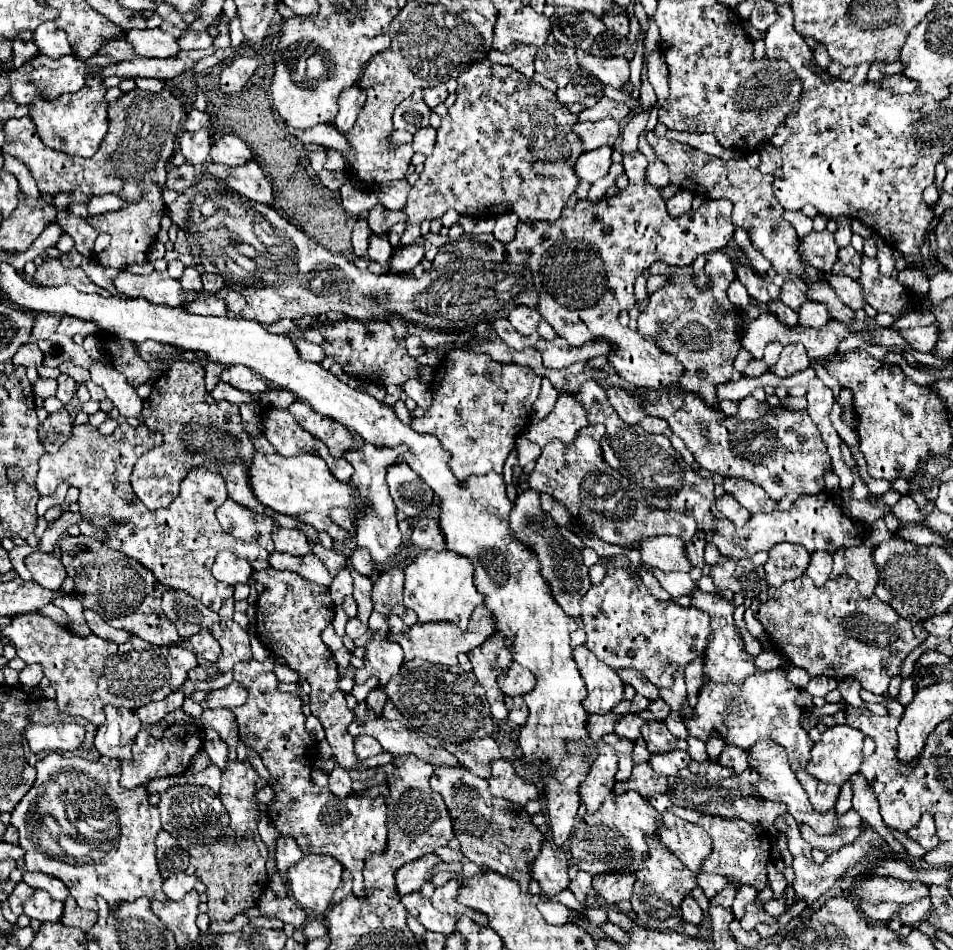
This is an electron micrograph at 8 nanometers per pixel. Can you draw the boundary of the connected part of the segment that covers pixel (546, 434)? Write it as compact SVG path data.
M560 394L554 410L540 422L532 424L530 430L524 432L524 436L540 446L552 440L562 440L564 444L570 444L574 442L574 434L584 426L588 426L588 420L582 404L568 394Z

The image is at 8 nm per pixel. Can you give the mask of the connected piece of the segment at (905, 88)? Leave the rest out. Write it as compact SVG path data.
M892 76L892 78L880 80L880 86L882 86L884 90L890 90L890 92L896 94L903 94L915 91L919 84L914 80L904 78L904 76Z

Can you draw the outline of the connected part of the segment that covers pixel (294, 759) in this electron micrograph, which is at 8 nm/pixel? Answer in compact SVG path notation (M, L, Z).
M258 660L236 664L234 680L248 690L246 704L232 710L240 740L258 752L264 766L270 770L268 782L276 792L268 804L270 824L276 826L282 836L294 836L304 854L328 854L342 862L342 866L352 872L352 894L362 896L364 858L372 852L382 852L386 846L384 796L352 794L344 800L336 800L334 794L318 788L310 778L314 738L310 738L310 744L300 744L300 734L308 734L304 728L306 716L302 714L302 700L292 694L280 694L276 674L264 672Z

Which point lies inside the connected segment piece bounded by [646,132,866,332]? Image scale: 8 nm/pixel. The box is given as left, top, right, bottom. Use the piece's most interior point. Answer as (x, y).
(756, 209)

